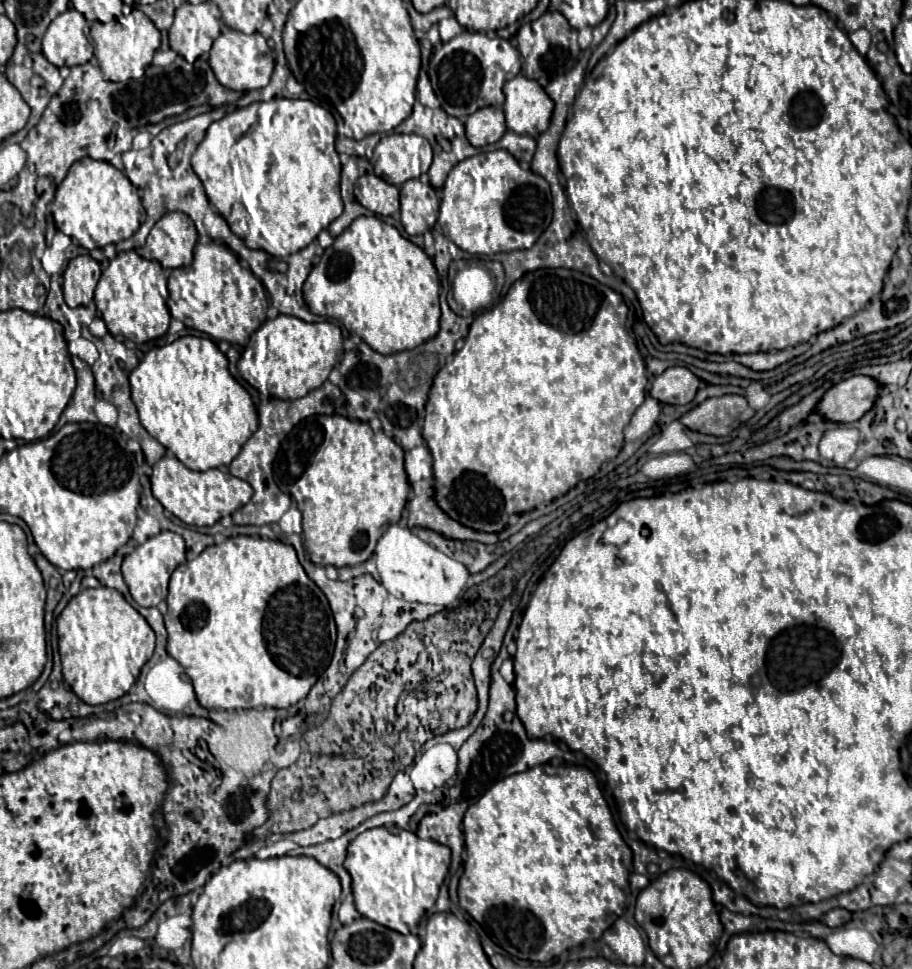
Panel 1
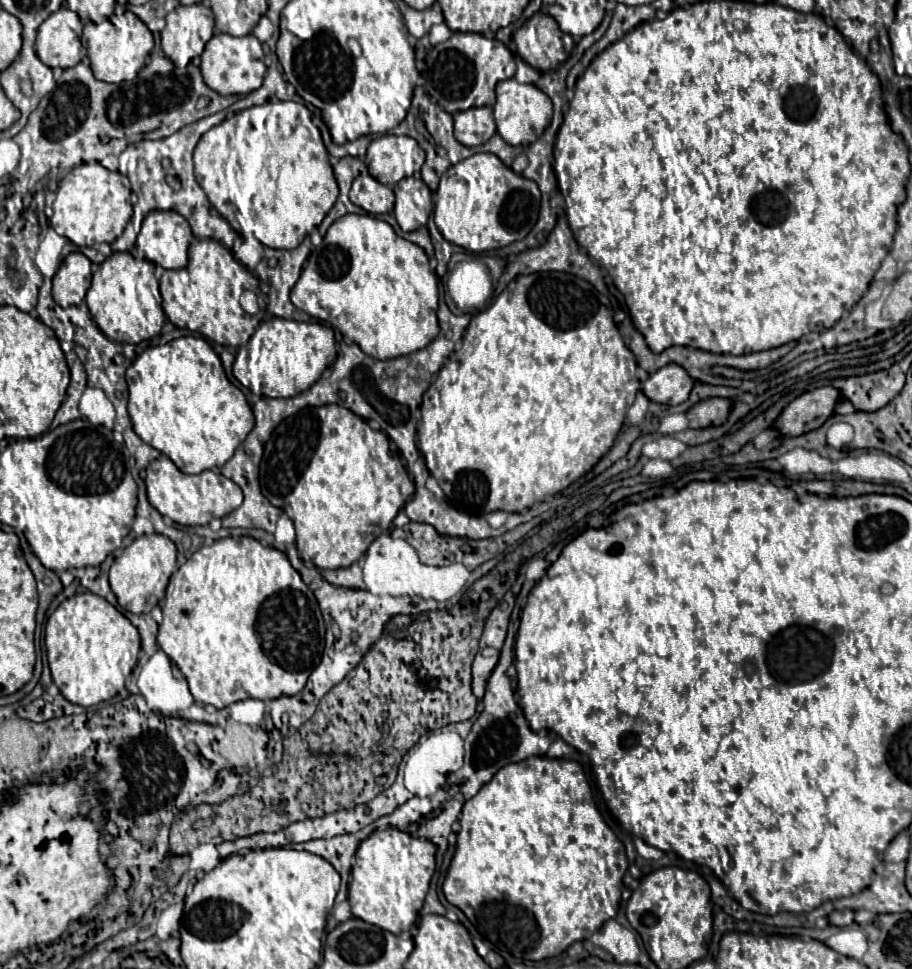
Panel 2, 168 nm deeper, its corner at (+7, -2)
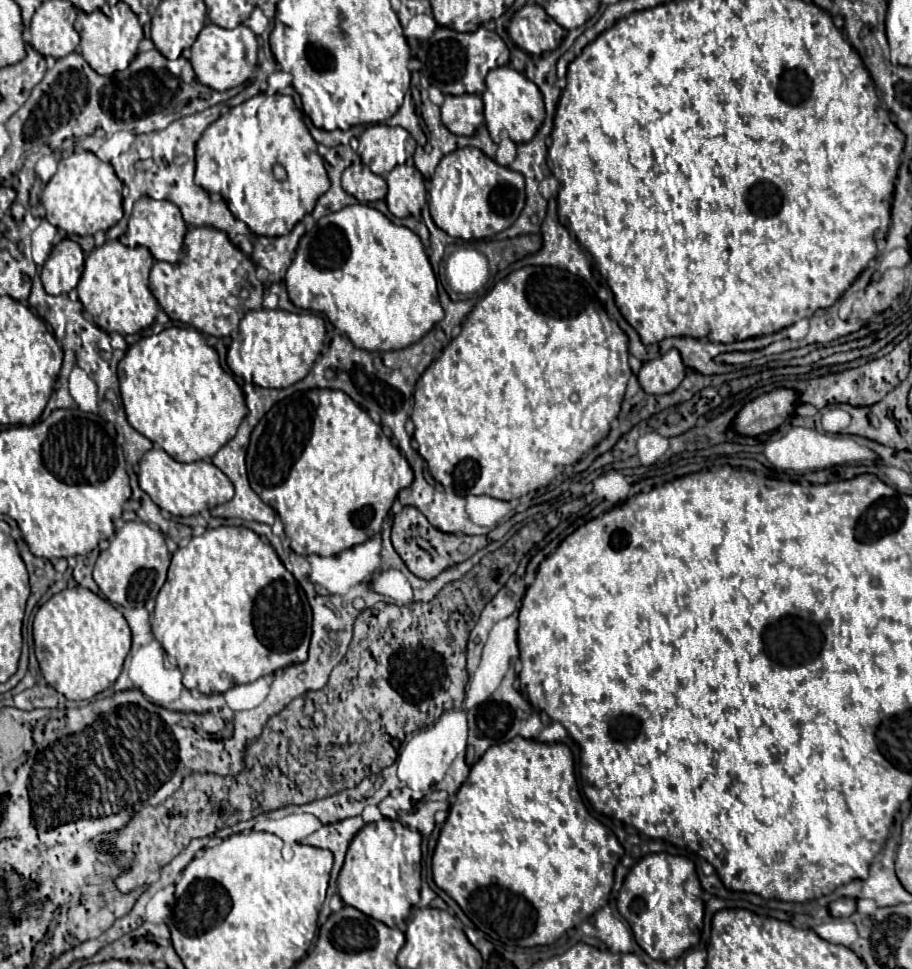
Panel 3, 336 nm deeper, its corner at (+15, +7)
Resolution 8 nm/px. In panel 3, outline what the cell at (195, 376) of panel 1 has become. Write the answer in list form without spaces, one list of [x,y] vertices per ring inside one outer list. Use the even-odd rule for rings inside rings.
[[[169,327],[159,335],[139,339],[127,349],[117,373],[121,383],[121,399],[131,427],[153,443],[161,445],[179,463],[193,463],[213,457],[227,441],[235,437],[239,423],[247,415],[241,387],[221,369],[217,351],[209,347],[205,337],[193,327]]]

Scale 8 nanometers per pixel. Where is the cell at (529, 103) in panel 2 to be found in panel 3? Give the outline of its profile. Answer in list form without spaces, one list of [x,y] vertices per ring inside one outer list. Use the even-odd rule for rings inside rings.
[[[509,65],[497,67],[487,75],[487,89],[481,97],[485,103],[485,125],[495,143],[501,141],[499,133],[503,129],[509,133],[513,143],[527,143],[533,139],[533,135],[543,125],[545,107],[543,107],[541,91],[531,79],[527,79],[523,73],[517,73]]]

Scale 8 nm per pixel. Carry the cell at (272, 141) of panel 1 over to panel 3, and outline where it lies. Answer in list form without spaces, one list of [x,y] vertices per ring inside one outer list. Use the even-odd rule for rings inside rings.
[[[259,93],[249,101],[229,109],[213,125],[209,125],[197,143],[197,171],[195,183],[209,193],[219,193],[231,213],[247,223],[255,235],[279,237],[289,233],[303,215],[311,213],[317,199],[329,189],[329,177],[323,167],[323,159],[317,153],[317,143],[301,119],[301,111],[295,107],[293,99],[287,95],[265,95]],[[273,165],[283,165],[287,171],[287,181],[277,181],[273,175]]]

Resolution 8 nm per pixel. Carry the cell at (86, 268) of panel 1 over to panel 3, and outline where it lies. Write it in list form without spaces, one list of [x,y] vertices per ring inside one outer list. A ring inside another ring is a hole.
[[[63,239],[53,247],[53,253],[43,265],[41,281],[49,295],[69,293],[77,287],[79,277],[83,273],[83,249],[71,241]]]

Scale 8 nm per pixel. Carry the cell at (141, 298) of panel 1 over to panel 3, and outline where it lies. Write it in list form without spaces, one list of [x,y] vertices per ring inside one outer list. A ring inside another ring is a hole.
[[[105,241],[101,247],[93,249],[85,259],[85,271],[77,285],[79,301],[85,311],[93,317],[93,323],[107,333],[129,335],[149,327],[157,313],[159,305],[151,295],[149,273],[155,263],[149,249],[131,249],[119,241]]]

